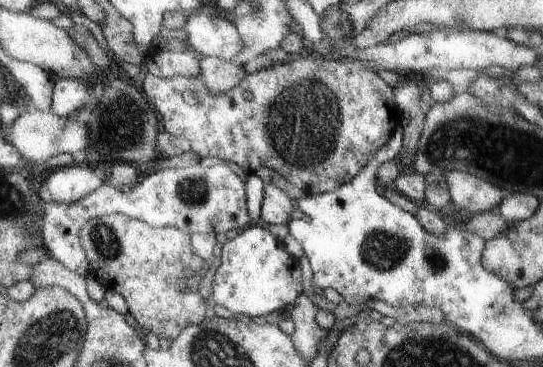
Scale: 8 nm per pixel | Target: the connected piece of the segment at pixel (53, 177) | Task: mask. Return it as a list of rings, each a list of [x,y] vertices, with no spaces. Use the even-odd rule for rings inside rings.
[[[69,165],[61,169],[53,169],[53,173],[45,179],[45,189],[49,199],[57,205],[77,203],[91,191],[95,191],[103,181],[95,177],[93,167],[89,165]]]

